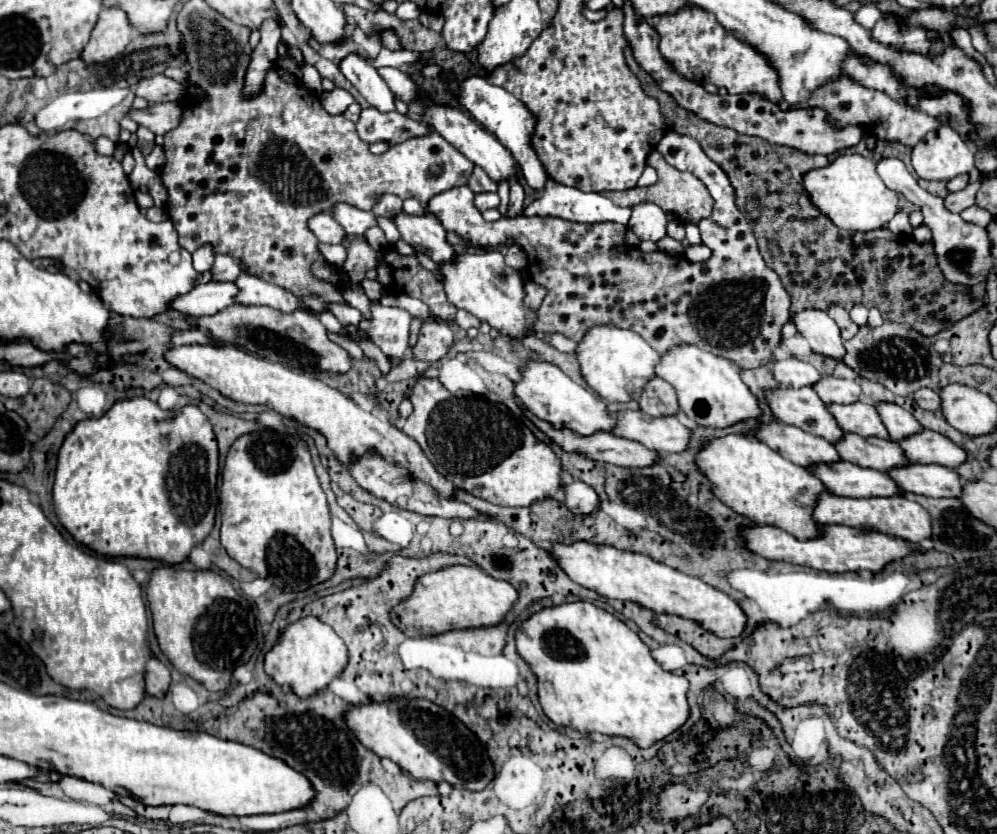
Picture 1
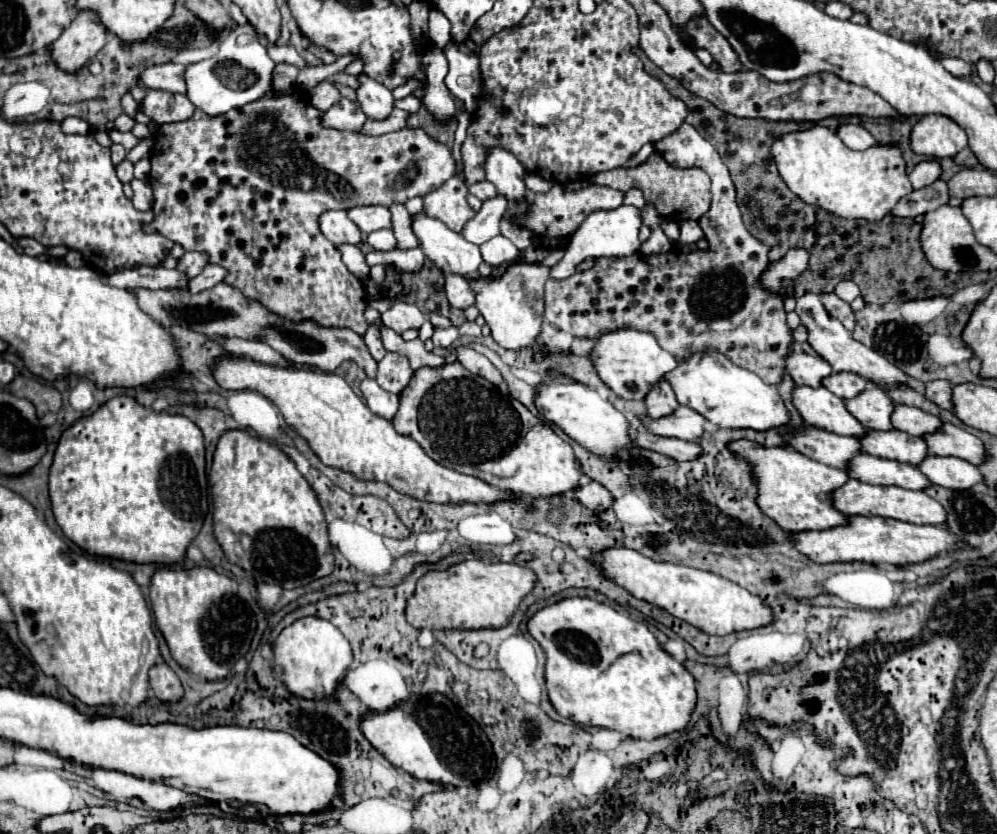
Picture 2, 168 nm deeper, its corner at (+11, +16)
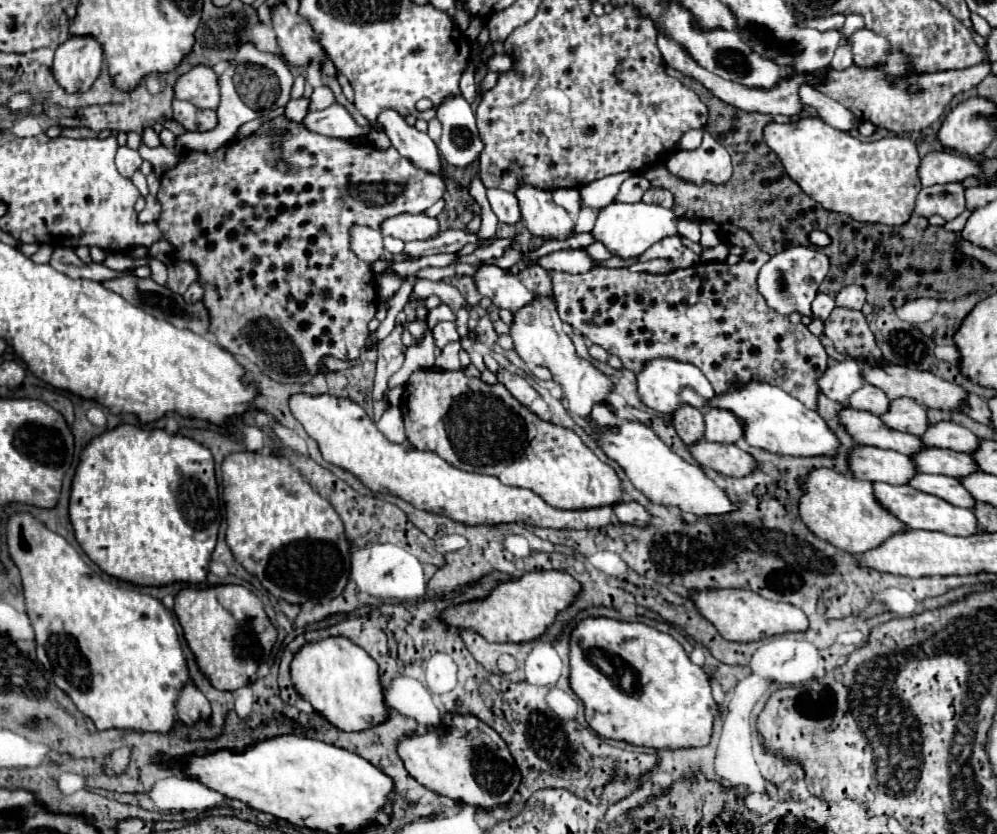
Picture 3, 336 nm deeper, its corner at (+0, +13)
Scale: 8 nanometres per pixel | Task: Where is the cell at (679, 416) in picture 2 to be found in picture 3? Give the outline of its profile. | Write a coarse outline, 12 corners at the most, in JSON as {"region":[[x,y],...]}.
{"region":[[705,411],[705,441],[735,443],[745,425],[731,411]]}

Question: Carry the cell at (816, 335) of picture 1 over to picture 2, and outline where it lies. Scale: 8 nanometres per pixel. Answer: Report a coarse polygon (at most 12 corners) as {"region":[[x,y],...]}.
{"region":[[818,294],[796,300],[810,346],[834,368],[874,384],[908,376],[856,342]]}

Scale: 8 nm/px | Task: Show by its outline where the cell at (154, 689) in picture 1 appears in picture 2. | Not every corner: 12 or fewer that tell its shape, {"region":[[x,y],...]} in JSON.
{"region":[[164,662],[150,668],[158,700],[174,702],[184,694],[174,670]]}

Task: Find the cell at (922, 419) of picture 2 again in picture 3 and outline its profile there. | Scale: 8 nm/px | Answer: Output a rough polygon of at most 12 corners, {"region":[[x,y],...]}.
{"region":[[953,421],[929,425],[929,447],[973,455],[981,443]]}

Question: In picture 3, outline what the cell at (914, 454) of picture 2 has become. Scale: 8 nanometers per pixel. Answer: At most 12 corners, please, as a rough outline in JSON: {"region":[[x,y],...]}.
{"region":[[929,447],[911,457],[921,473],[961,479],[979,471],[971,455]]}

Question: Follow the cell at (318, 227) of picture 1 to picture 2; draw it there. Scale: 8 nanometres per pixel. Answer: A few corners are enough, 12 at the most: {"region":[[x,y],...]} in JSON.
{"region":[[342,210],[318,218],[334,244],[358,244],[360,230]]}

